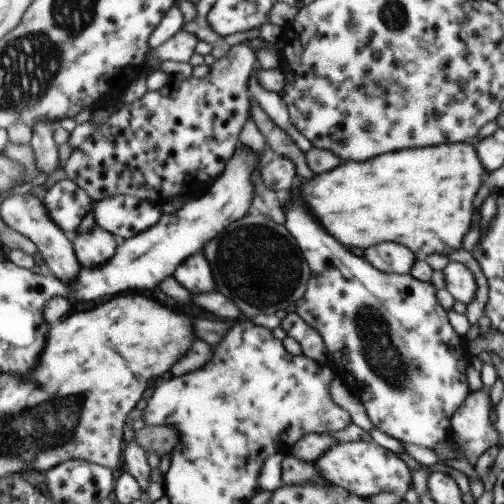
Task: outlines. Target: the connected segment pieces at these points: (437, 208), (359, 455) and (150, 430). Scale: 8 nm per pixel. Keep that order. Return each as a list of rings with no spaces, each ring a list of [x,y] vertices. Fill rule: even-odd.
[[[468,142],[444,143],[442,146],[427,146],[427,147],[414,147],[408,150],[400,150],[400,152],[392,152],[392,154],[382,154],[380,158],[372,158],[372,162],[345,162],[326,174],[316,176],[314,180],[302,184],[304,188],[304,200],[308,204],[308,208],[312,210],[312,214],[316,214],[316,218],[320,218],[320,222],[324,222],[324,226],[328,226],[328,232],[334,238],[340,238],[340,242],[344,242],[348,248],[358,248],[358,250],[366,250],[368,246],[392,240],[392,242],[400,242],[402,246],[406,246],[408,250],[412,250],[418,259],[425,259],[431,254],[442,254],[442,256],[450,256],[452,252],[458,250],[462,246],[462,238],[468,232],[470,224],[472,224],[472,216],[474,216],[474,206],[472,200],[482,184],[482,168],[483,162],[479,158],[479,152],[476,146]]]
[[[374,441],[339,442],[334,444],[334,448],[330,448],[316,464],[328,483],[352,491],[359,499],[368,499],[387,492],[404,498],[404,494],[410,490],[412,484],[412,476],[408,480],[408,466],[404,461]]]
[[[149,425],[136,432],[136,438],[140,446],[148,452],[158,456],[173,454],[178,444],[180,444],[180,432],[171,426]]]

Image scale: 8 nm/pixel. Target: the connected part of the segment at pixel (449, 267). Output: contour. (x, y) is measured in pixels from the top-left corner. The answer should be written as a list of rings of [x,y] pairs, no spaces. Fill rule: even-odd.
[[[450,260],[442,272],[445,288],[452,294],[454,300],[466,305],[472,302],[476,294],[476,281],[472,271],[463,263]]]

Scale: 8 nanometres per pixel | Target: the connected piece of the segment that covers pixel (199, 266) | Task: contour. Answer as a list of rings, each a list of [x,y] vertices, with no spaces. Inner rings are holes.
[[[204,254],[194,256],[186,264],[182,264],[176,272],[176,278],[180,284],[184,284],[194,294],[204,294],[216,290],[216,278],[212,272],[212,266]]]

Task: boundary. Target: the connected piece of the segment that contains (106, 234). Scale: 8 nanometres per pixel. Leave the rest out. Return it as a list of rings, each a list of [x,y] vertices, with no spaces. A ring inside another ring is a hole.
[[[96,225],[94,230],[82,231],[73,236],[75,249],[81,264],[84,266],[102,266],[112,260],[121,243],[115,234]]]

